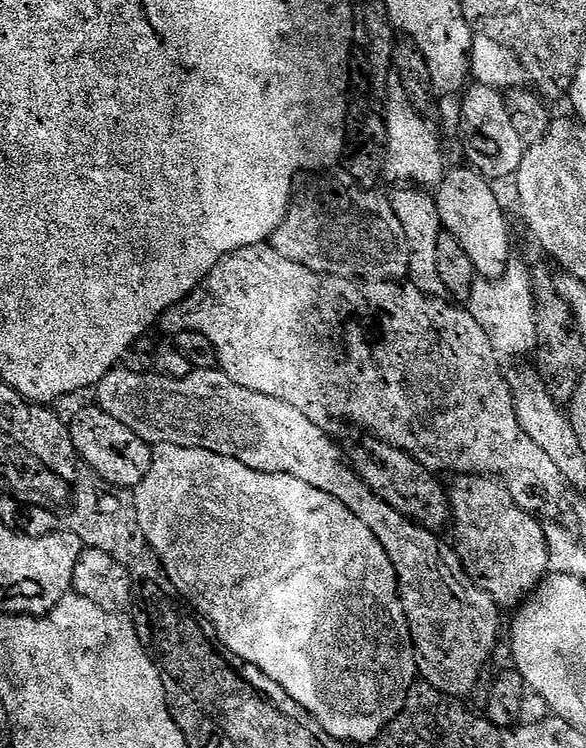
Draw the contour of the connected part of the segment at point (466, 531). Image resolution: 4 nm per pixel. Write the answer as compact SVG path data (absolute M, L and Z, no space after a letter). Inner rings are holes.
M462 474L457 475L454 480L452 488L450 486L448 490L449 507L454 510L454 515L452 517L454 523L446 529L447 535L450 536L452 542L452 544L450 543L451 551L459 558L461 568L463 568L467 576L470 577L470 579L475 582L484 593L490 594L497 607L500 607L501 609L512 608L511 610L519 609L520 606L528 600L536 587L540 585L541 580L544 579L550 570L550 546L548 544L545 525L537 517L529 514L518 505L514 496L512 496L510 490L506 486L506 483L499 477ZM468 516L492 516L492 520L468 520Z

